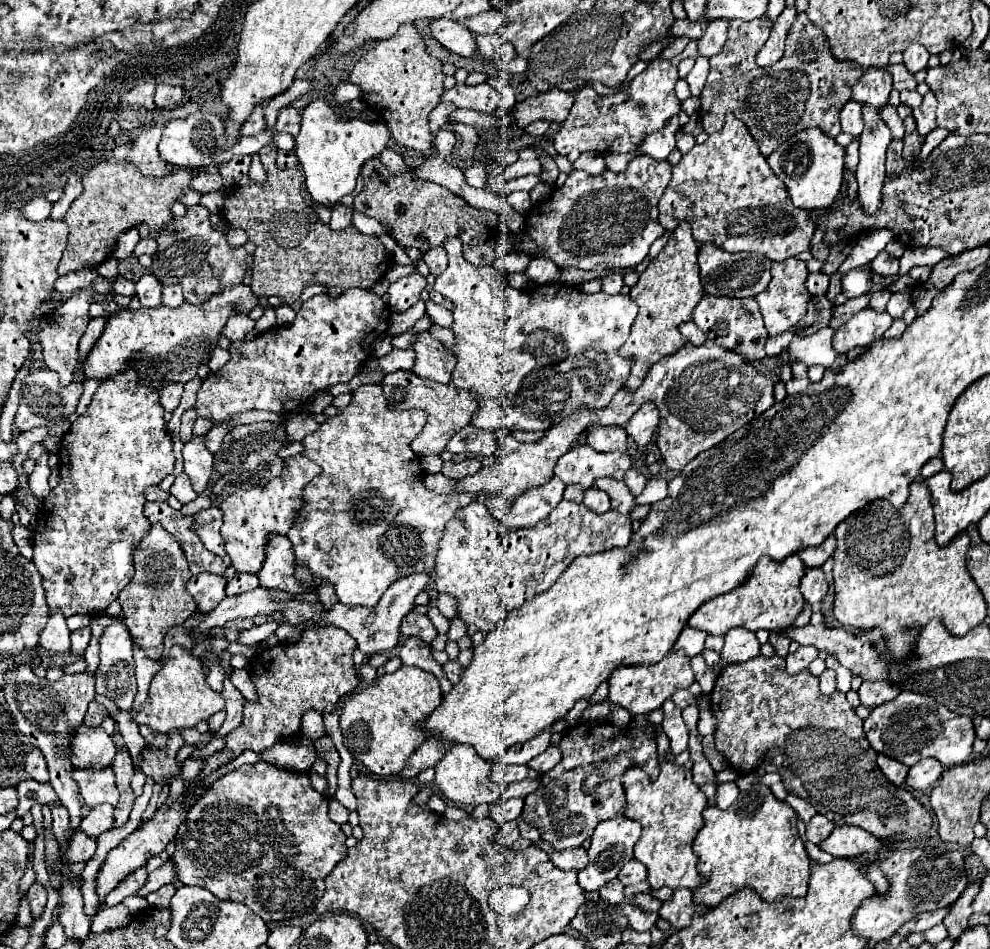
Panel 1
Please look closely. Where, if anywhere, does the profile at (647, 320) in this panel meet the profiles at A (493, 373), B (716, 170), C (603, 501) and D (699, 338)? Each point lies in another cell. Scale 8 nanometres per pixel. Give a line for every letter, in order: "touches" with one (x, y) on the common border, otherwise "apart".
A: touches (626, 339)
B: touches (691, 229)
C: apart
D: touches (681, 332)

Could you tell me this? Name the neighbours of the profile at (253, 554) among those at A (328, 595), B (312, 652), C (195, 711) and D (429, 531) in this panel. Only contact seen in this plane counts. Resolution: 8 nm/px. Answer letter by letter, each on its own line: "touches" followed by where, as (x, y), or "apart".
A: apart
B: apart
C: apart
D: touches (305, 487)

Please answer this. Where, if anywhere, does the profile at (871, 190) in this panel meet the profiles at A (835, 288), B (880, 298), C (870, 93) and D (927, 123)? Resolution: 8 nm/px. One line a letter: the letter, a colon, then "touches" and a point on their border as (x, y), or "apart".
A: apart
B: apart
C: touches (872, 105)
D: apart

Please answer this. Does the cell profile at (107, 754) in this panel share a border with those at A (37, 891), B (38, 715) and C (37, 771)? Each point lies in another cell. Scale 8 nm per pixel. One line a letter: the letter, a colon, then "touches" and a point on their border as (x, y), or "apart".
A: apart
B: touches (68, 745)
C: apart

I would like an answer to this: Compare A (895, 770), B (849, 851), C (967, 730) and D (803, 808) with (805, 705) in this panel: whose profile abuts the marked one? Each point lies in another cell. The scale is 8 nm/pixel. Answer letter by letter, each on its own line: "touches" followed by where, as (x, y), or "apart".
A: touches (884, 775)
B: touches (861, 829)
C: touches (867, 739)
D: touches (804, 799)

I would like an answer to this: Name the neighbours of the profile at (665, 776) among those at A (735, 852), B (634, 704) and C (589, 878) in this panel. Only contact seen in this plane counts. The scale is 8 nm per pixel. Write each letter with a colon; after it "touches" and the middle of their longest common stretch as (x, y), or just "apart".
A: touches (697, 858)
B: apart
C: touches (640, 831)

